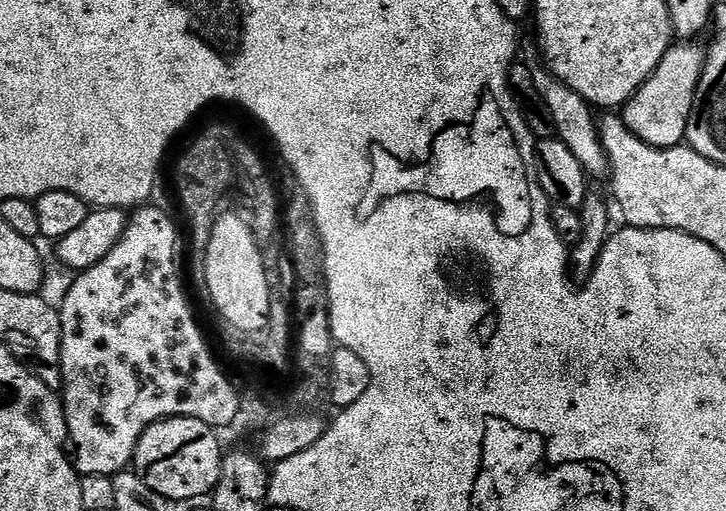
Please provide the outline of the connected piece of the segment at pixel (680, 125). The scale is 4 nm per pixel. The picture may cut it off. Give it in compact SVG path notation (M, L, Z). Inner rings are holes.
M696 42L673 43L672 47L662 58L662 62L658 62L654 74L650 74L648 81L628 99L627 104L623 105L624 125L635 136L642 138L642 142L646 142L655 148L675 148L685 143L688 135L690 114L692 113L698 82L702 78L702 70L706 59L705 49L703 47L699 48L697 44Z

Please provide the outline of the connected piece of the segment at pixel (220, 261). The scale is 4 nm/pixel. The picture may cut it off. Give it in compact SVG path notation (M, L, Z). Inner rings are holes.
M232 212L215 217L202 267L208 296L220 311L223 323L238 326L243 332L262 330L268 325L270 287L267 285L262 244L256 241L251 226L242 217Z

